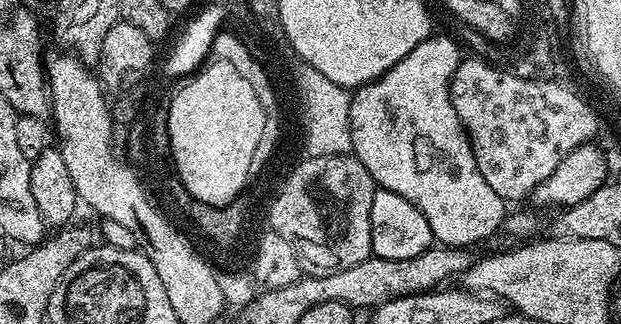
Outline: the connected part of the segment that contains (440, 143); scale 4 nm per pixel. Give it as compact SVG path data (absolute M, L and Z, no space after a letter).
M431 35L426 38L424 43L420 43L413 49L408 56L400 59L400 63L396 63L396 67L392 67L387 73L377 77L375 81L370 81L367 85L353 90L350 98L350 134L352 135L353 156L357 157L360 163L364 163L364 167L368 167L368 175L372 175L377 188L387 189L396 195L404 195L404 199L408 199L408 203L412 203L418 208L420 215L424 215L424 219L428 219L428 227L432 231L434 241L442 247L474 247L477 241L488 240L497 229L499 232L503 228L504 218L508 213L507 202L502 201L500 195L496 195L496 191L492 191L492 187L488 187L484 175L480 175L480 167L476 167L470 140L467 139L464 127L456 115L456 107L452 107L450 80L464 56L463 50L458 50L458 47L460 48L459 42L454 37L452 39Z

